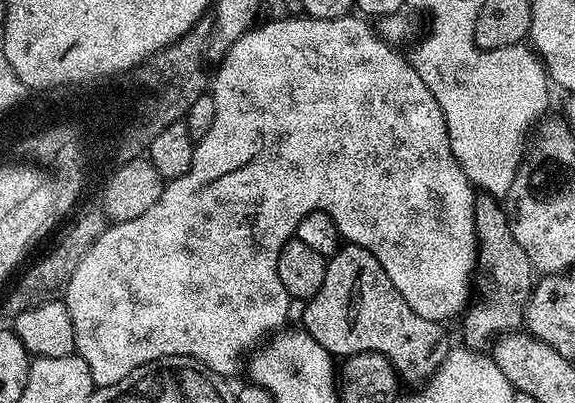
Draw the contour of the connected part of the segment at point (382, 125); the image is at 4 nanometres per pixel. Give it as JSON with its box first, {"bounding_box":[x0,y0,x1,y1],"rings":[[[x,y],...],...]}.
{"bounding_box":[63,16,478,387],"rings":[[[286,16],[284,18],[274,18],[272,20],[262,21],[262,26],[260,26],[260,24],[254,25],[234,44],[232,49],[224,55],[223,61],[225,61],[225,63],[218,68],[217,75],[212,75],[211,93],[215,100],[215,124],[211,124],[211,132],[207,132],[207,136],[203,136],[196,145],[194,145],[193,163],[189,171],[183,176],[166,181],[161,191],[161,195],[159,196],[159,200],[155,200],[155,204],[151,208],[147,208],[147,212],[143,212],[143,216],[135,216],[135,220],[131,220],[130,222],[113,222],[112,225],[110,225],[110,230],[108,230],[108,228],[102,229],[101,234],[93,242],[93,247],[85,253],[83,260],[79,260],[79,268],[75,268],[75,272],[67,284],[67,288],[63,295],[63,301],[73,321],[73,331],[75,332],[75,340],[77,341],[75,347],[76,353],[80,354],[81,359],[91,368],[94,387],[115,384],[119,380],[123,380],[123,376],[127,376],[135,368],[139,368],[143,364],[151,364],[155,360],[166,358],[167,356],[175,356],[176,354],[188,354],[189,357],[199,360],[203,364],[207,364],[207,368],[211,368],[217,374],[232,376],[232,374],[240,368],[241,357],[243,357],[248,350],[255,349],[261,341],[264,343],[270,336],[276,335],[278,331],[288,323],[285,321],[289,318],[289,305],[291,305],[291,299],[287,292],[287,288],[283,288],[279,280],[279,272],[277,271],[279,252],[288,244],[290,238],[296,235],[297,229],[299,228],[299,220],[303,220],[303,216],[307,216],[307,212],[311,212],[312,210],[325,210],[327,216],[331,216],[331,220],[335,220],[335,224],[341,229],[341,237],[346,243],[354,246],[362,246],[364,250],[369,250],[371,256],[375,256],[375,260],[379,260],[383,272],[387,272],[387,276],[391,276],[391,284],[395,284],[395,288],[399,288],[399,296],[403,296],[403,300],[407,300],[407,304],[419,316],[423,316],[432,322],[445,324],[448,323],[448,318],[453,318],[455,316],[457,318],[458,315],[470,305],[469,281],[472,280],[473,274],[475,276],[475,271],[478,269],[478,243],[475,226],[475,212],[473,211],[475,187],[473,183],[469,181],[469,177],[463,172],[461,165],[458,164],[457,157],[451,152],[451,140],[447,132],[445,114],[439,108],[435,96],[431,96],[431,92],[423,84],[423,80],[419,76],[417,69],[413,67],[412,61],[410,61],[406,55],[404,58],[404,56],[397,51],[398,47],[396,45],[386,42],[372,25],[368,26],[368,24],[365,23],[368,21],[366,21],[364,17],[300,17],[301,18],[292,18],[292,16]]]}

